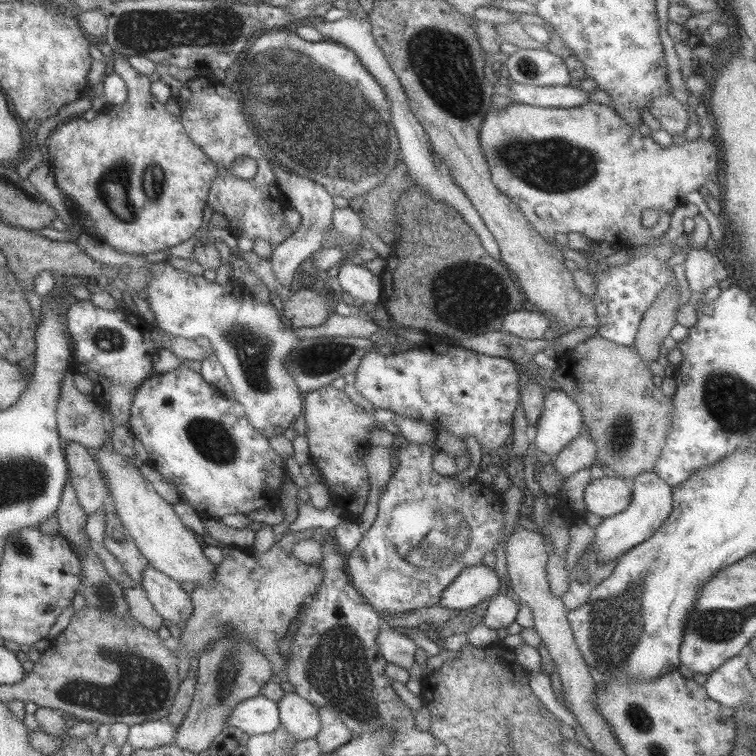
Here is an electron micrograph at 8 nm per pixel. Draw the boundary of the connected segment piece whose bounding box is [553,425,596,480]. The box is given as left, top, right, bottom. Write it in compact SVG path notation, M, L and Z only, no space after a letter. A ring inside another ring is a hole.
M582 425L581 433L553 457L554 474L567 480L577 470L591 466L595 458L595 441L591 439L589 431L585 431L585 425Z

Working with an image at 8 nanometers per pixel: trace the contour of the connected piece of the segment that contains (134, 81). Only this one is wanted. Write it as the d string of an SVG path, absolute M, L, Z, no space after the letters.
M111 55L109 60L108 70L117 72L125 84L127 84L127 98L123 104L119 106L111 105L107 114L97 113L90 121L85 120L81 115L77 115L67 120L64 120L52 130L47 138L46 146L49 151L50 162L53 168L54 178L57 187L64 193L68 203L76 203L79 206L80 215L88 217L95 223L95 233L91 236L101 243L106 243L113 249L121 253L134 255L147 255L148 253L155 253L159 251L166 251L177 244L186 242L191 239L197 232L198 228L203 222L203 207L206 205L206 199L211 187L211 182L217 177L218 169L207 158L207 155L197 146L185 132L181 124L180 117L171 115L162 102L159 102L150 91L150 81L147 76L137 74L129 61L123 60L123 56Z

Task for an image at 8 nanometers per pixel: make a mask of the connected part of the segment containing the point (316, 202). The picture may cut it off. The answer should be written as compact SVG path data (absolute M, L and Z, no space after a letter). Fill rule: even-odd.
M281 166L281 168L275 168L275 179L279 191L287 201L288 208L295 210L301 216L296 232L293 232L293 235L290 235L283 243L273 247L270 258L272 272L277 282L283 288L293 289L293 278L295 278L295 272L301 267L301 262L310 259L311 255L320 250L323 229L331 225L335 207L332 197L325 191L325 188L305 176L298 176Z

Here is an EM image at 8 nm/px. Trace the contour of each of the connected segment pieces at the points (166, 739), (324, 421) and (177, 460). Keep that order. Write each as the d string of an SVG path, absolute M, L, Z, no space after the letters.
M166 718L157 721L144 721L128 726L126 740L133 749L145 748L149 750L158 746L171 745L175 742L176 728L167 722Z
M330 384L303 394L303 418L311 464L321 471L330 502L340 509L341 519L358 516L370 490L363 461L366 449L371 446L367 436L373 428L382 429L383 425L375 421L371 412L353 404L343 389L335 389Z
M182 363L174 370L169 370L165 373L150 375L145 378L137 388L135 388L135 394L133 394L133 400L131 400L131 406L129 408L128 428L134 438L141 441L141 444L147 452L147 464L151 468L157 470L162 476L175 486L176 491L182 497L182 502L191 504L192 508L199 515L201 519L219 519L221 516L229 516L229 514L243 514L247 515L249 512L255 512L255 510L261 510L261 508L272 508L278 504L278 491L281 486L281 478L286 475L283 460L277 456L269 442L263 436L259 434L245 418L245 410L243 406L237 403L234 398L227 398L223 396L217 389L213 388L208 382L203 380L202 376L189 369Z

